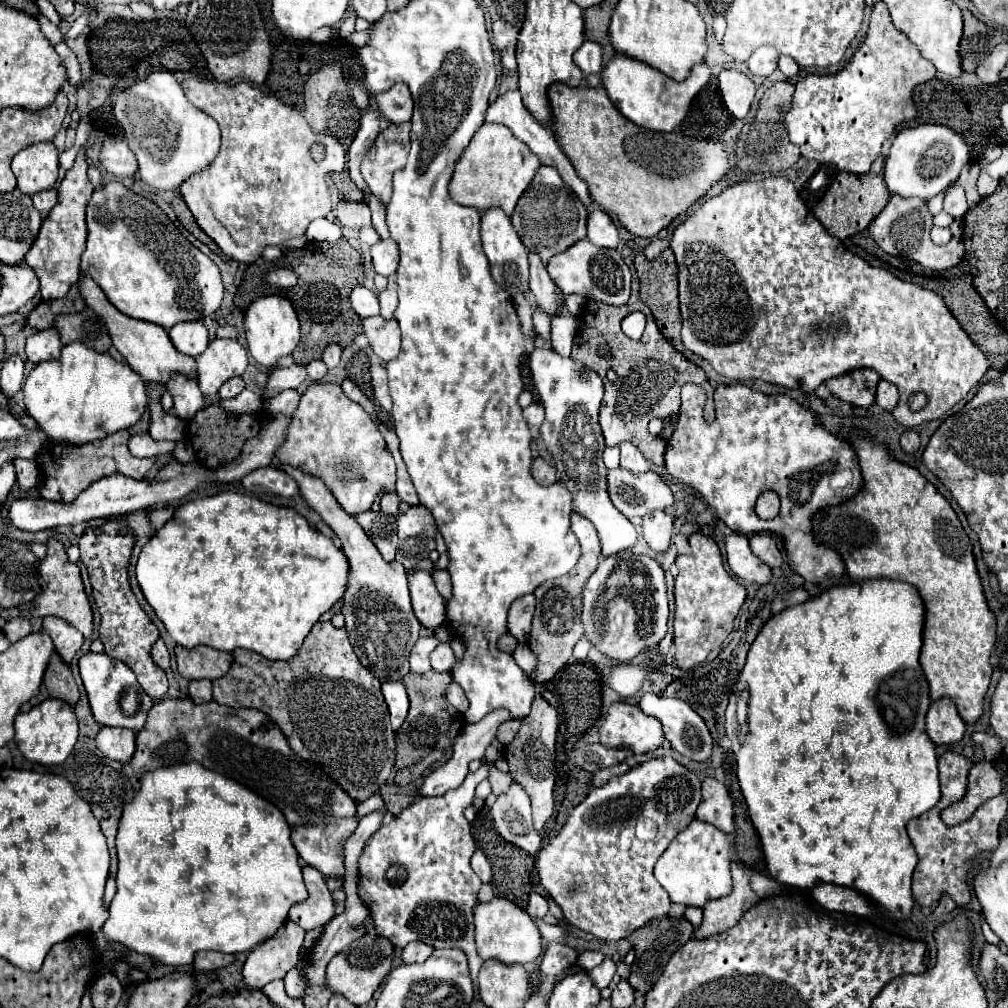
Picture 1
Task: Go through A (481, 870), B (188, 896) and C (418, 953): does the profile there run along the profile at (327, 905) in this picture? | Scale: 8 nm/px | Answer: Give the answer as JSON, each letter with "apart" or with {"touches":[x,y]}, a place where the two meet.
{"A":"apart","B":{"touches":[306,891]},"C":"apart"}

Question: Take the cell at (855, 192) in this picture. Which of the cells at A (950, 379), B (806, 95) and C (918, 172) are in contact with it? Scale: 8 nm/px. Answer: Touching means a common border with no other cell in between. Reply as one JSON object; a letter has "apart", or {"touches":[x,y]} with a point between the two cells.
{"A":{"touches":[824,226]},"B":{"touches":[861,173]},"C":{"touches":[883,177]}}

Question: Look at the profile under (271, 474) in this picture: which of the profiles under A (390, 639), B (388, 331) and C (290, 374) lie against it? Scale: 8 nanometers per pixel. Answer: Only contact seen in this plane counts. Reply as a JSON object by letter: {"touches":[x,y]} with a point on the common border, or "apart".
{"A":{"touches":[290,475]},"B":"apart","C":"apart"}

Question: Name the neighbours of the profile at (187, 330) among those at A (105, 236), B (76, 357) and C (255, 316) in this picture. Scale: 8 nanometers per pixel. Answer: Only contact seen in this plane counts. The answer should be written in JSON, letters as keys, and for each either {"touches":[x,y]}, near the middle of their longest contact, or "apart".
{"A":{"touches":[184,321]},"B":"apart","C":"apart"}

